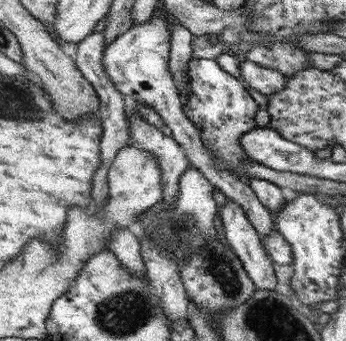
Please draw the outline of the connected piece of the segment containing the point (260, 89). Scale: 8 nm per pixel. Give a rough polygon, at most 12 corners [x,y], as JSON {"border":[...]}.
{"border":[[242,59],[240,81],[267,97],[288,79],[280,71]]}

